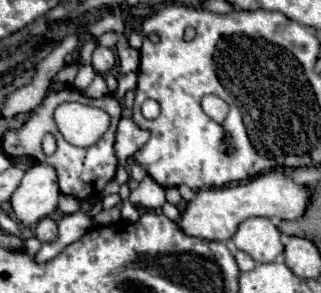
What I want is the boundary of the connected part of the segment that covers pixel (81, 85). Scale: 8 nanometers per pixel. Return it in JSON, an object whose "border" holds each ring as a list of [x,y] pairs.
{"border":[[[77,60],[77,64],[79,64],[79,72],[77,72],[77,78],[73,82],[73,88],[83,92],[91,84],[91,80],[95,78],[95,70],[91,70],[89,64],[81,64],[79,60]]]}

